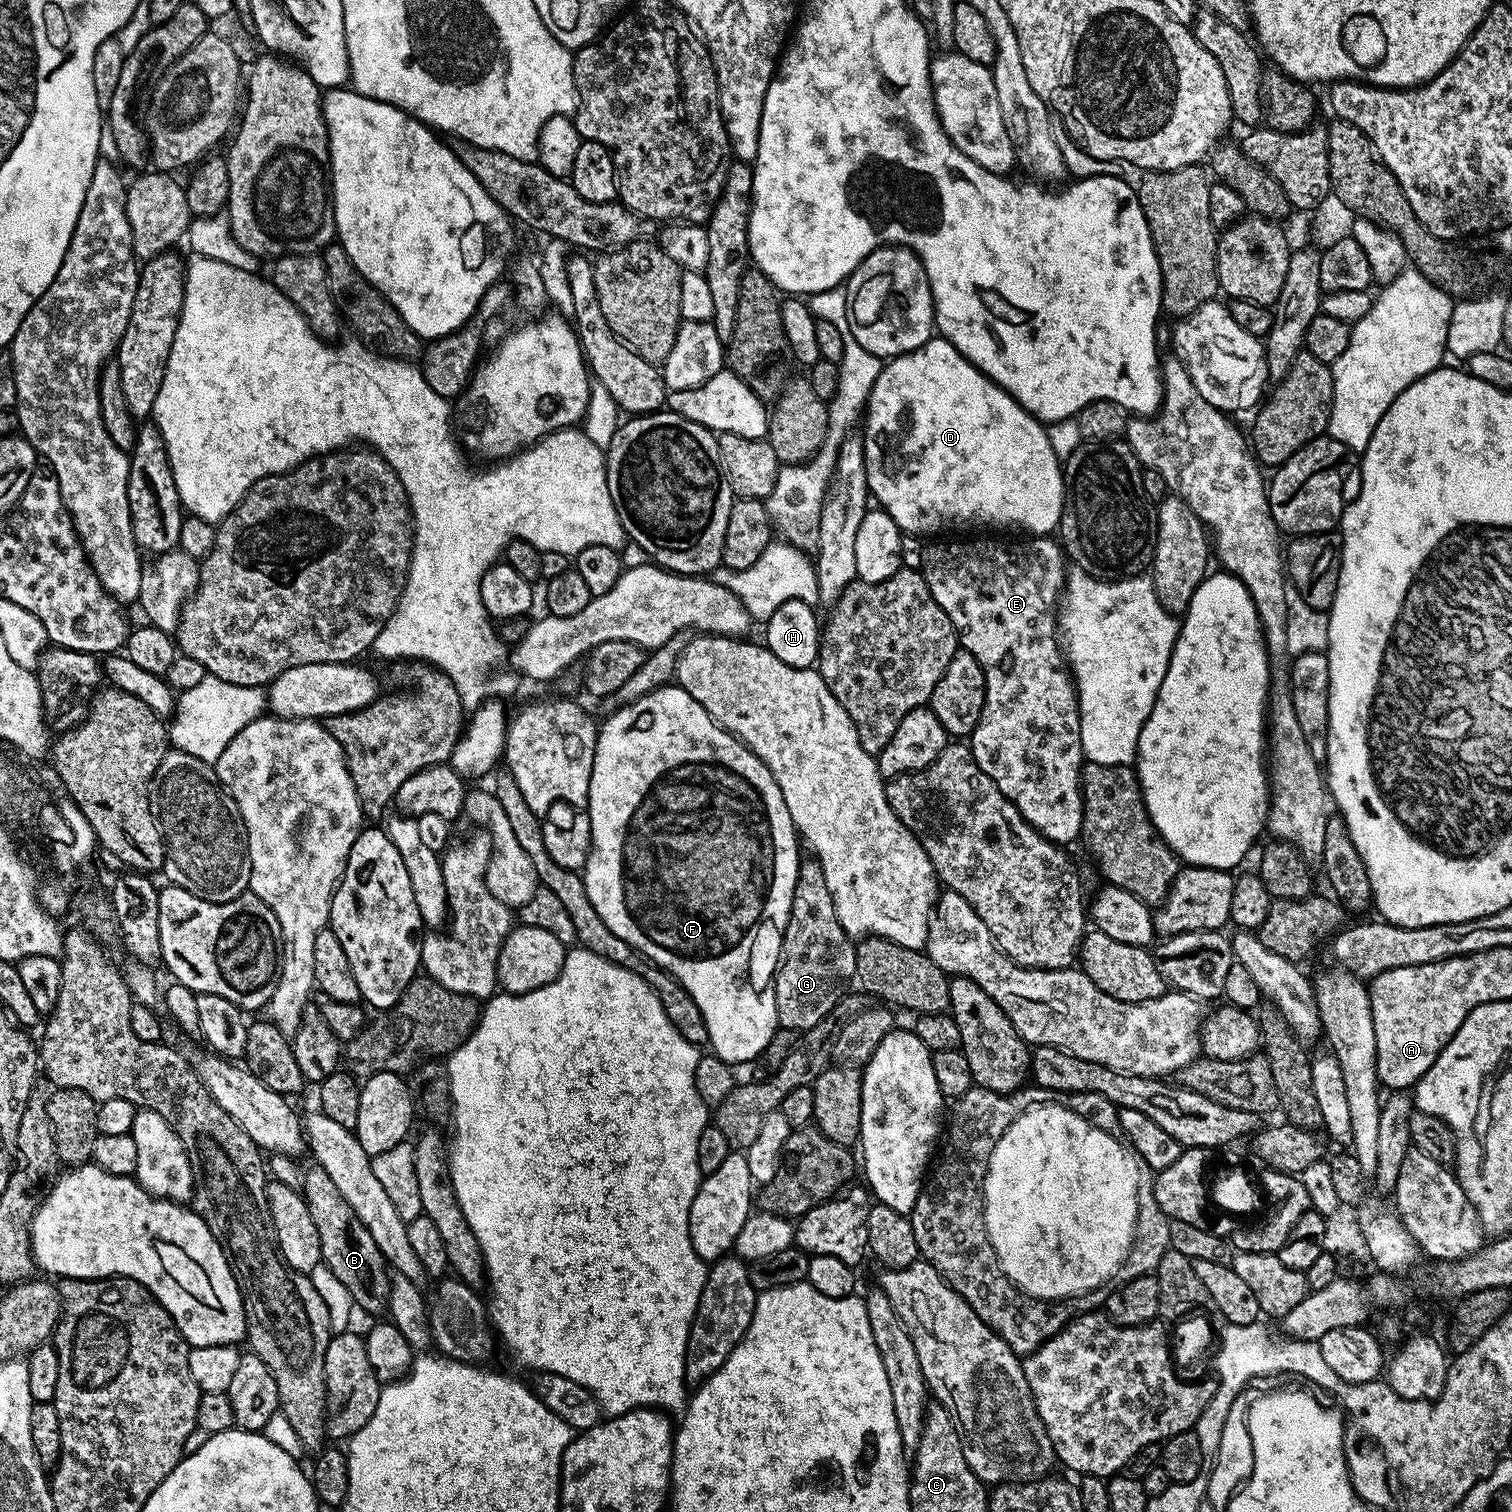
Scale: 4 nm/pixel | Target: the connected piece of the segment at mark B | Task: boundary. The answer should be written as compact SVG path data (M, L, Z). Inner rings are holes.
M312 1162L309 1165L309 1168L305 1167L302 1172L302 1195L310 1210L310 1219L314 1221L314 1226L318 1230L318 1242L322 1242L320 1259L323 1267L328 1268L330 1274L334 1274L334 1278L338 1278L338 1282L342 1282L342 1286L346 1286L346 1290L350 1290L352 1303L359 1311L361 1308L364 1312L381 1311L383 1313L388 1306L390 1277L386 1261L380 1255L374 1238L370 1238L370 1230L366 1230L366 1226L362 1226L362 1222L358 1218L358 1214L354 1214L354 1210L350 1210L350 1202L346 1202L346 1198L342 1198L342 1194L338 1194L338 1186L334 1186L334 1182L330 1182L330 1174L326 1174L326 1170L322 1170L320 1164Z

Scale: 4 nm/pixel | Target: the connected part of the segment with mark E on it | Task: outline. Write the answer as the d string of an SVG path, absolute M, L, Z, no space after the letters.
M988 534L988 535L985 535L985 536L988 536L988 537L986 537L986 538L985 538L985 540L940 540L940 539L937 539L937 540L936 540L936 541L935 541L935 542L932 542L932 543L936 543L936 542L937 542L937 544L932 544L932 545L930 545L930 546L929 546L929 548L927 548L927 547L925 547L925 548L924 548L924 549L923 549L923 560L922 560L922 562L921 562L921 566L920 566L920 569L919 569L919 571L921 571L921 572L923 572L923 574L924 574L924 577L925 577L925 578L926 578L926 586L930 586L930 594L934 594L934 602L938 602L938 606L942 606L942 610L946 610L946 614L947 614L947 615L948 615L948 617L949 617L949 618L950 618L950 622L951 622L951 623L952 623L952 629L953 629L953 630L955 630L955 631L956 631L956 638L957 638L957 641L958 641L958 644L959 644L959 647L960 647L960 648L961 648L961 649L963 649L963 651L966 651L966 652L969 652L969 653L970 653L970 654L974 654L974 658L978 658L978 662L979 662L979 663L980 663L980 665L981 665L981 666L982 666L982 674L983 674L983 675L984 675L984 677L985 677L985 678L986 678L986 702L985 702L985 703L984 703L984 705L983 705L983 706L982 706L982 714L981 714L981 715L980 715L980 717L979 717L979 718L978 718L978 726L977 726L977 727L976 727L976 729L974 729L974 731L973 731L973 732L972 732L972 734L971 734L971 737L970 737L970 747L971 747L971 750L972 750L972 753L973 753L973 754L974 754L974 758L975 758L975 759L976 759L976 761L977 761L977 762L978 762L978 766L979 766L979 767L980 767L980 768L981 768L981 770L982 770L982 771L984 771L984 773L986 773L986 774L987 774L987 775L988 775L988 776L989 776L989 777L990 777L990 778L991 778L991 780L992 780L992 781L993 781L993 782L994 782L994 783L995 783L995 784L996 784L996 785L997 785L997 786L998 786L998 790L1002 790L1002 794L1003 794L1003 795L1004 795L1004 797L1006 797L1006 799L1008 799L1008 800L1009 800L1009 802L1011 802L1011 804L1013 804L1013 805L1014 805L1014 807L1015 807L1015 808L1016 808L1016 809L1018 809L1018 810L1019 810L1019 811L1020 811L1020 813L1021 813L1021 814L1022 814L1022 818L1023 818L1023 819L1024 819L1024 820L1025 820L1025 822L1027 822L1027 823L1028 823L1028 824L1029 824L1029 826L1031 826L1031 828L1034 828L1034 829L1036 829L1036 831L1037 831L1037 832L1039 832L1039 833L1040 833L1040 835L1041 835L1041 836L1044 836L1044 837L1045 837L1045 838L1046 838L1046 839L1048 839L1048 840L1049 840L1049 841L1050 841L1050 843L1052 843L1052 844L1058 844L1058 845L1061 845L1061 846L1069 846L1069 845L1068 845L1068 844L1072 844L1072 843L1074 843L1074 842L1075 842L1075 840L1077 840L1077 841L1079 841L1079 840L1080 840L1080 839L1081 839L1081 836L1082 836L1082 818L1083 818L1083 817L1084 817L1084 799L1083 799L1083 798L1082 798L1082 794L1081 794L1081 793L1080 793L1080 769L1081 769L1081 768L1083 768L1083 767L1084 767L1084 765L1085 765L1085 763L1086 763L1086 761L1085 761L1085 759L1084 759L1084 751L1083 751L1083 750L1082 750L1082 742L1081 742L1081 741L1080 741L1080 707L1079 707L1079 706L1078 706L1078 698L1077 698L1077 697L1076 697L1076 685L1075 685L1075 683L1074 683L1074 681L1073 681L1073 679L1072 679L1072 677L1071 677L1071 675L1070 675L1070 669L1069 669L1069 667L1068 667L1068 665L1067 665L1067 663L1066 663L1066 661L1065 661L1065 659L1064 659L1064 653L1063 653L1063 651L1062 651L1062 644L1061 644L1061 641L1060 641L1060 640L1059 640L1059 639L1058 639L1058 605L1059 605L1059 603L1060 603L1060 601L1061 601L1061 599L1062 599L1062 593L1063 593L1063 590L1064 590L1064 582L1065 582L1065 579L1066 579L1066 553L1065 553L1065 551L1064 551L1064 549L1063 549L1063 547L1061 547L1061 545L1060 545L1060 544L1059 544L1059 543L1057 543L1057 541L1056 541L1056 540L1055 540L1055 539L1053 539L1053 537L1052 537L1052 536L1051 536L1051 535L1047 535L1047 536L1033 536L1033 535L1031 535L1031 534L1028 534L1028 535L1025 535L1025 536L1024 536L1024 537L1023 537L1023 538L1024 538L1024 539L1025 539L1025 540L995 540L995 538L994 538L994 537L992 537L992 536L995 536L995 535L992 535L992 534Z

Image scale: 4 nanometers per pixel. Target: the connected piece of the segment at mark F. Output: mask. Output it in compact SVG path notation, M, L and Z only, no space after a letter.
M679 686L659 688L625 708L615 709L611 715L605 724L599 725L596 733L594 770L590 774L586 811L592 831L592 852L582 873L586 894L590 894L590 902L594 902L598 918L606 922L611 932L618 934L618 938L640 951L641 956L665 968L674 979L682 982L682 986L686 986L690 998L698 1002L702 1018L706 1018L708 1044L714 1055L733 1066L748 1064L766 1050L771 1036L778 1029L774 1006L776 970L780 963L780 948L784 945L788 915L792 909L794 886L802 863L802 844L790 818L790 810L786 810L782 790L778 790L778 782L774 782L768 767L737 736L717 724L716 719L686 689Z

